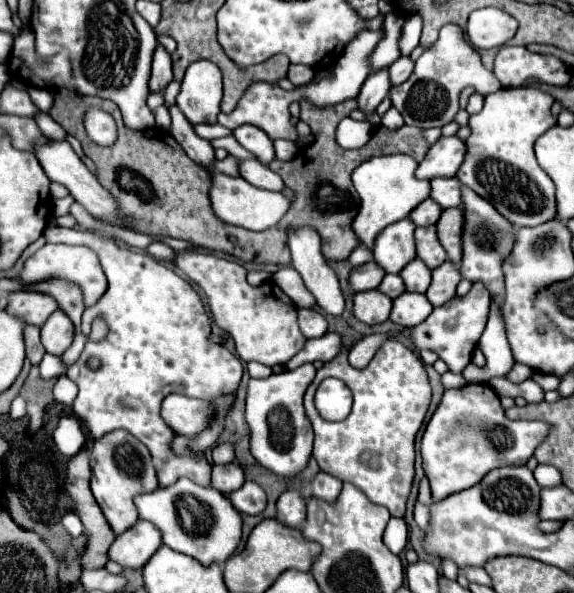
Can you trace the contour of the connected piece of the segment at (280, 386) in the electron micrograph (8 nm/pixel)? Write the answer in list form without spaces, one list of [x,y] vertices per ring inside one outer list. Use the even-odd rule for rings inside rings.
[[[305,363],[293,371],[273,373],[267,379],[249,379],[245,419],[251,429],[251,455],[277,475],[295,475],[309,461],[315,435],[303,409],[303,395],[313,377],[315,367]]]

